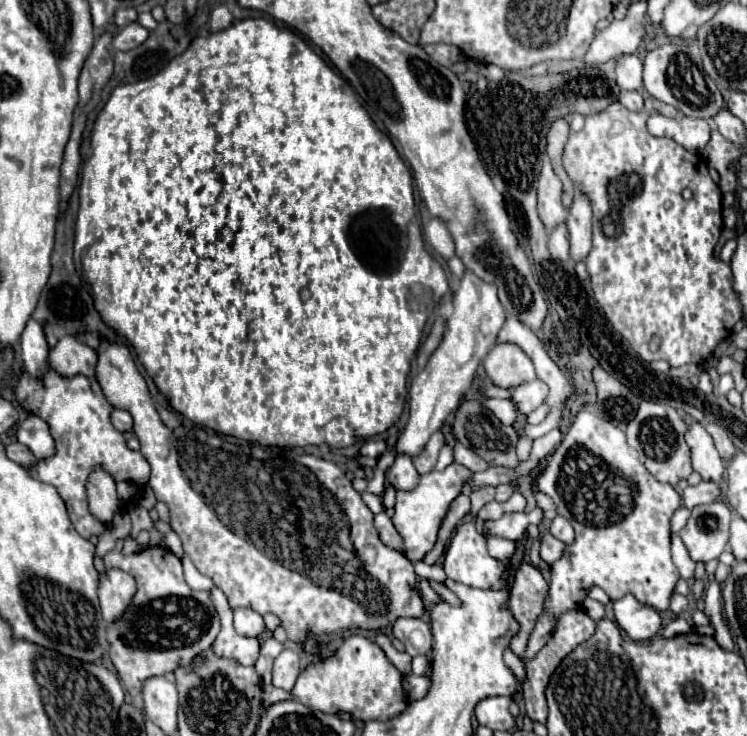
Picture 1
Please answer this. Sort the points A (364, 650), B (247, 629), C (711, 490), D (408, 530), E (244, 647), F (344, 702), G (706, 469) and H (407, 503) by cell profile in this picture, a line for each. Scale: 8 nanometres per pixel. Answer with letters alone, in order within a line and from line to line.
A F
B
C
D H
E
G

